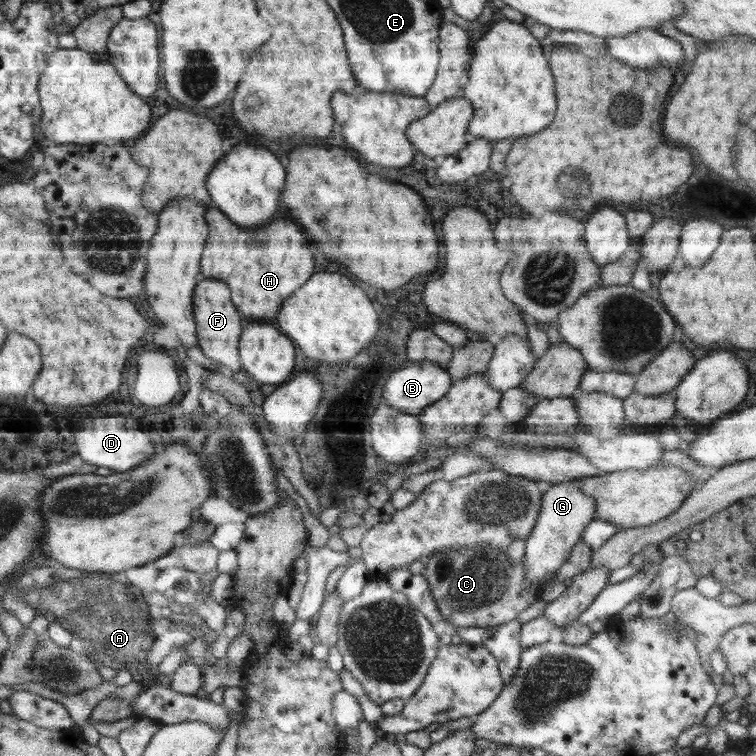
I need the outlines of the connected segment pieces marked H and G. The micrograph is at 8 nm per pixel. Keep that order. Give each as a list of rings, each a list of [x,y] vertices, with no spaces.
[[[207,208],[204,218],[209,231],[200,259],[200,278],[226,282],[231,290],[232,304],[245,321],[275,318],[284,300],[314,274],[312,254],[306,248],[306,238],[302,234],[304,230],[286,222],[284,218],[288,216],[283,210],[274,214],[274,222],[264,226],[264,230],[242,230],[216,208]]]
[[[574,481],[551,486],[542,494],[539,518],[526,539],[526,554],[523,558],[524,580],[534,587],[549,582],[558,573],[562,564],[568,560],[572,548],[581,542],[581,534],[586,526],[595,520],[596,502],[592,496],[585,495]]]

